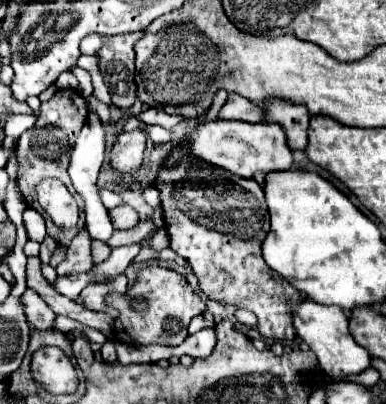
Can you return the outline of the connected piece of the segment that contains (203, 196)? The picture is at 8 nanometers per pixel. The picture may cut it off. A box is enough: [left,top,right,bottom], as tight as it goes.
[155,171,305,341]

